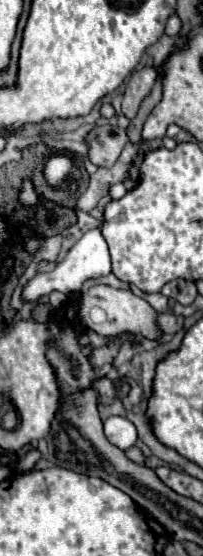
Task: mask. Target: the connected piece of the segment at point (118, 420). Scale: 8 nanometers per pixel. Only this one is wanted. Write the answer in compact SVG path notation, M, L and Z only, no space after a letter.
M109 416L103 422L103 428L105 428L107 440L111 444L115 444L117 448L121 448L121 450L129 450L135 444L135 440L137 440L135 426L123 416Z

